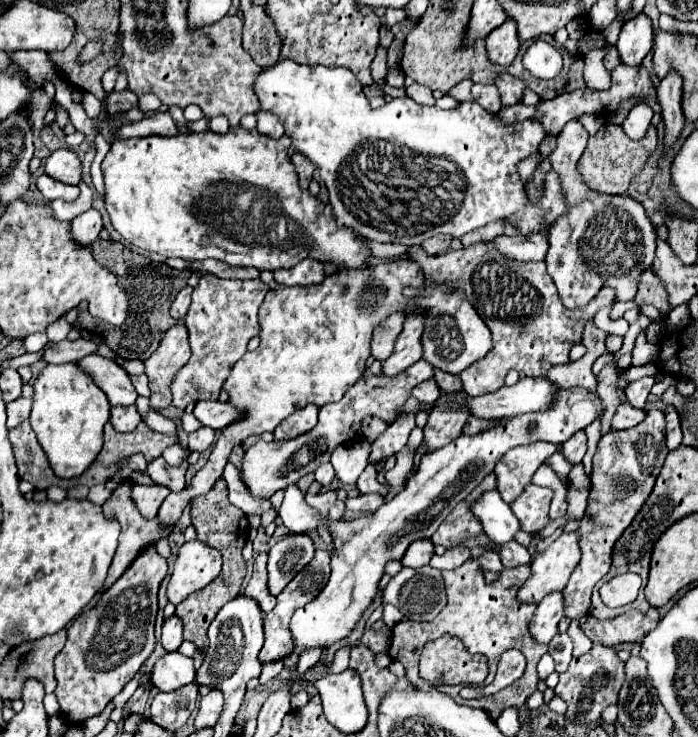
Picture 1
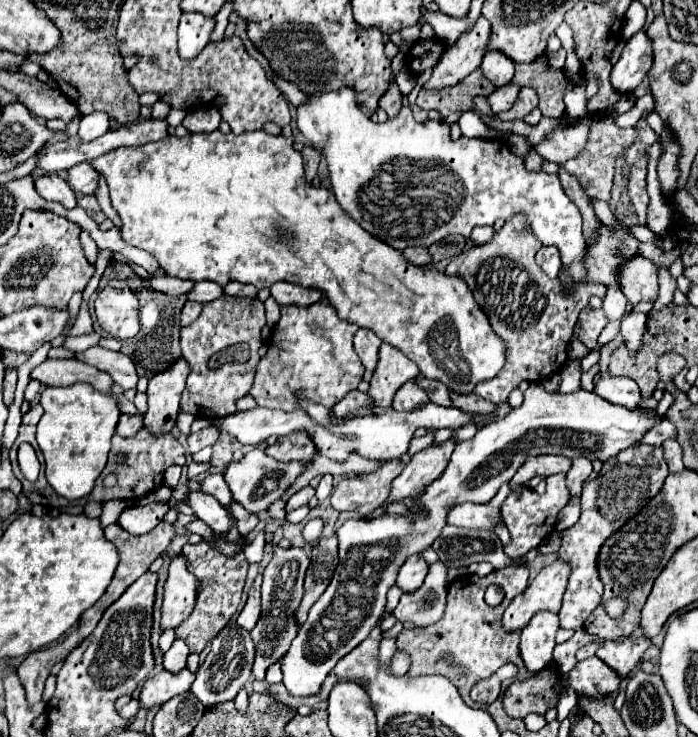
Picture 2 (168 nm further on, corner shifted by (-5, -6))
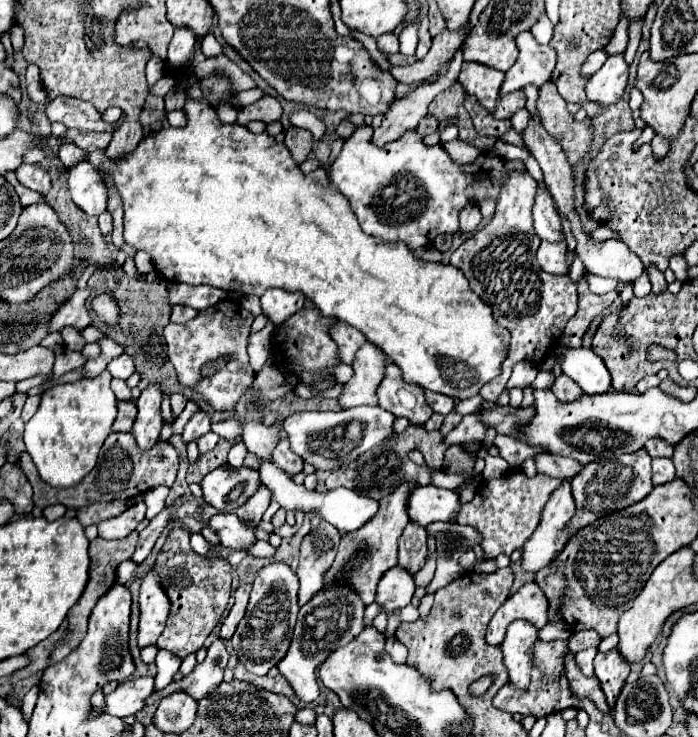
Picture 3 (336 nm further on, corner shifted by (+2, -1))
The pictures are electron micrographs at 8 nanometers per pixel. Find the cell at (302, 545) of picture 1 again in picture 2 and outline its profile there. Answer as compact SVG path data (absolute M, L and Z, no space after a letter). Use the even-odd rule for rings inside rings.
M274 547L274 557L262 573L262 615L260 615L260 621L256 623L256 627L250 631L250 637L256 645L256 657L254 657L254 665L252 665L252 673L256 679L264 679L266 669L272 663L282 661L282 657L288 653L292 639L298 633L296 609L304 595L302 585L304 585L304 573L306 573L308 565L310 565L310 559L302 549Z

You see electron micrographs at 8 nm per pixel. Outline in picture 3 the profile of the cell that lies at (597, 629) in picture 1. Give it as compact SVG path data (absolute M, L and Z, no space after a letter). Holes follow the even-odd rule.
M613 648L605 654L597 652L597 656L595 656L595 676L599 678L601 688L607 696L607 704L611 708L613 708L629 672L631 672L629 662L625 662L625 658L621 656L621 652L617 648Z

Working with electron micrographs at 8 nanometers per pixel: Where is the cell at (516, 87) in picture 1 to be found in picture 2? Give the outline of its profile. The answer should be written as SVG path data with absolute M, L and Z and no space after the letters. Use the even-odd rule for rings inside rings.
M522 87L520 97L518 97L516 103L512 105L512 109L506 111L506 113L498 113L498 117L504 119L504 121L510 121L510 119L524 119L536 105L538 105L536 91L534 91L532 87Z

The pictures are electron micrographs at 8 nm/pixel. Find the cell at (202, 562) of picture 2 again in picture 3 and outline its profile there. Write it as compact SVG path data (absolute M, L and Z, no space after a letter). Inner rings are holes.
M175 526L157 556L155 568L161 576L163 588L169 592L171 614L167 620L167 628L157 640L157 648L165 648L175 656L183 658L191 652L197 652L211 630L219 624L229 596L231 596L231 570L233 566L227 560L205 560L195 554L189 546L187 528Z

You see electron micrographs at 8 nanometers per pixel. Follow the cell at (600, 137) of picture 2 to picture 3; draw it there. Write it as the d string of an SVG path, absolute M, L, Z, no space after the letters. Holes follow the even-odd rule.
M553 82L539 88L537 112L543 118L543 128L561 144L571 166L577 166L591 152L591 120L585 118L583 122L577 122L573 114L569 114L567 102L561 98Z

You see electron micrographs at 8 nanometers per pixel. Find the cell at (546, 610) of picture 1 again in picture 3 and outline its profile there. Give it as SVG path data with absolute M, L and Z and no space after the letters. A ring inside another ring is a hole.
M515 620L509 624L501 644L505 666L509 668L509 682L517 688L529 684L533 668L533 646L539 640L539 630L529 620Z

